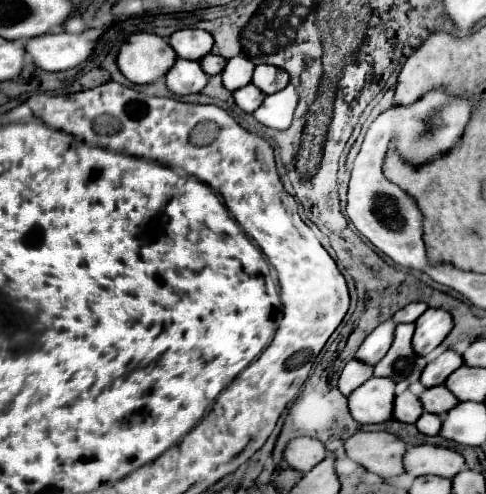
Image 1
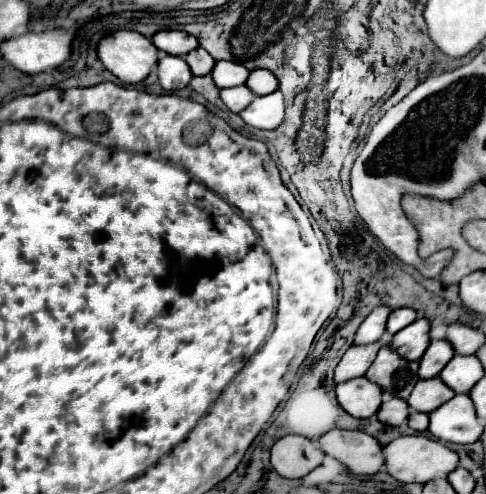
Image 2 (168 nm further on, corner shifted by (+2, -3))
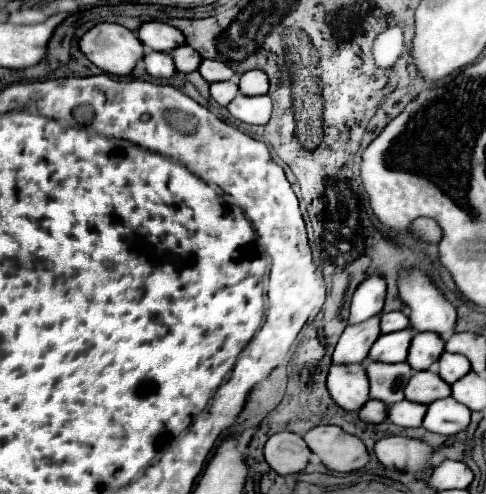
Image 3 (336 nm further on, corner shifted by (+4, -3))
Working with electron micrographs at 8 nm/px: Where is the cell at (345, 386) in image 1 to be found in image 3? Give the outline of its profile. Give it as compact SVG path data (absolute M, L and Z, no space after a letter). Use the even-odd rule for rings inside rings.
M371 316L369 320L361 324L347 324L343 330L335 352L333 362L335 364L351 364L351 362L363 362L369 354L369 348L379 338L379 316Z

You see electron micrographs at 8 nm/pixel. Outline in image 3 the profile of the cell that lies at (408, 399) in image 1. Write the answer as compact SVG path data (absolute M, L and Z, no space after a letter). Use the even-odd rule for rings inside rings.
M367 400L359 410L359 418L369 424L379 424L387 418L387 406L379 400Z

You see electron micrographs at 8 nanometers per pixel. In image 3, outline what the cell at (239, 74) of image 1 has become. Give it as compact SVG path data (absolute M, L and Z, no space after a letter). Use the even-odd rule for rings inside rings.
M201 60L199 66L199 74L211 84L211 82L223 82L223 80L231 80L233 78L233 70L227 68L227 64L217 62L217 60Z

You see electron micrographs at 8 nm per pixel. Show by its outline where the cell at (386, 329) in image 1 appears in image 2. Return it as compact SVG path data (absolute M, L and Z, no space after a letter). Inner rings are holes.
M379 306L375 308L359 326L357 334L355 334L355 344L375 344L381 340L381 336L385 334L385 324L387 324L387 316L389 316L391 308L387 306Z

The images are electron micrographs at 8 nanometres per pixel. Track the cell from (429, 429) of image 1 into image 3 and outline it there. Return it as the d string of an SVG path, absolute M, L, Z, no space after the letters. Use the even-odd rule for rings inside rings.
M401 400L401 402L389 406L387 418L389 418L389 422L393 422L401 428L415 428L415 426L421 426L425 412L427 412L427 406L413 404L411 400Z

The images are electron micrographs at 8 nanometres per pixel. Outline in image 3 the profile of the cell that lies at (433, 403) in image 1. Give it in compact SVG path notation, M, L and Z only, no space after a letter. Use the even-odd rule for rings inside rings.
M433 370L415 372L405 386L405 398L419 404L431 404L433 400L447 396L451 396L451 386L445 384L445 380L441 380Z

